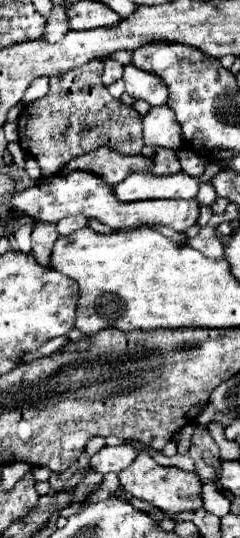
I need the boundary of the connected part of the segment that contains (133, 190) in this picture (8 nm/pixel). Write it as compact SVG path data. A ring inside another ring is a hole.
M215 162L207 165L200 177L191 177L184 172L174 176L154 176L150 172L138 172L126 176L120 184L114 186L114 194L120 202L138 202L138 200L158 199L194 199L198 184L211 183L213 177L223 168ZM150 176L150 178L148 178Z

